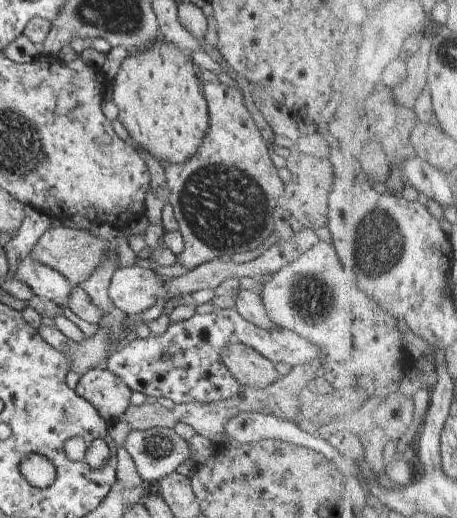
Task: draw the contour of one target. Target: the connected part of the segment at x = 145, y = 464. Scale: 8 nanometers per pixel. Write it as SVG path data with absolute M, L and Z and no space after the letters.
M149 428L148 430L133 430L129 432L125 449L133 458L136 470L143 483L148 486L155 481L161 481L165 476L175 472L175 469L185 460L191 459L191 449L188 440L182 438L174 428Z

